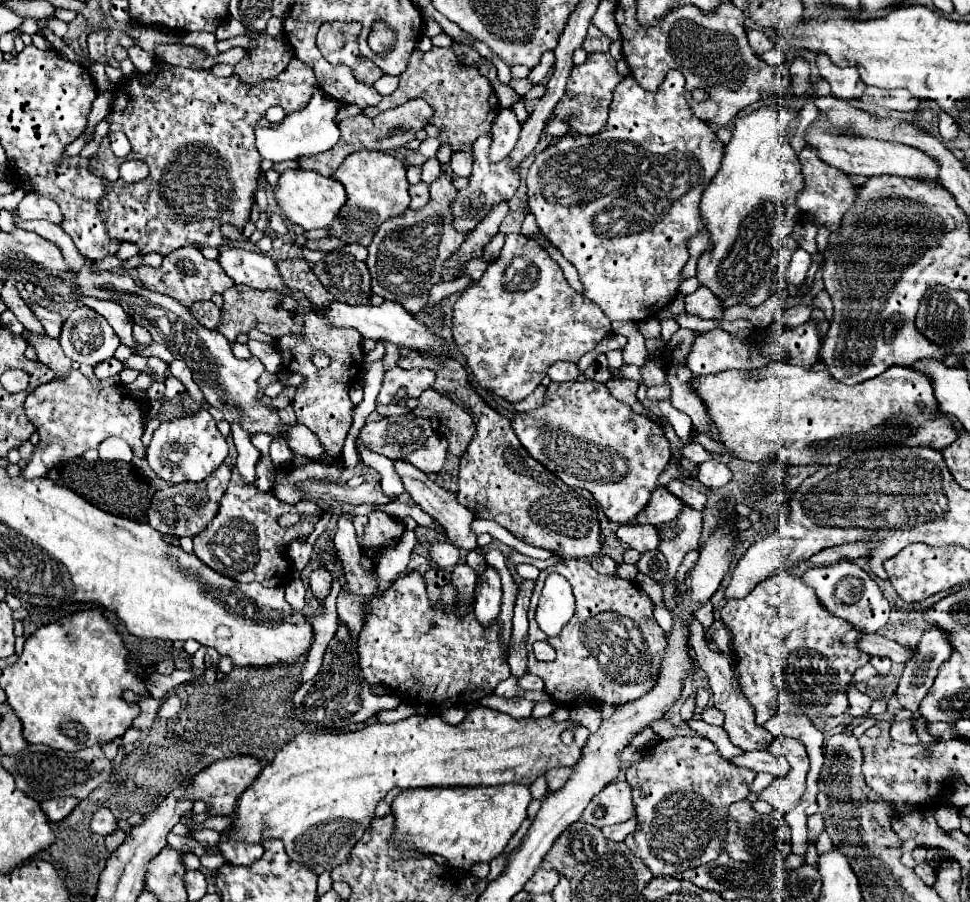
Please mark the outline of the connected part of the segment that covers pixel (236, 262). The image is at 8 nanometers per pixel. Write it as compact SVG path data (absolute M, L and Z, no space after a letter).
M227 246L221 250L217 262L233 278L235 284L247 284L259 290L283 290L289 292L283 286L283 280L273 264L273 260L265 254L249 252L243 248Z

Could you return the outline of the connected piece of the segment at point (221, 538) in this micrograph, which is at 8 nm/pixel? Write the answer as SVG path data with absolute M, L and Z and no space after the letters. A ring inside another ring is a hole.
M233 466L231 482L221 498L221 506L211 524L193 538L193 552L215 572L227 574L237 582L261 582L263 586L283 586L281 582L291 574L293 566L287 556L287 546L299 536L309 536L319 522L323 508L311 500L301 500L291 506L275 498L273 490L261 492L255 482L245 482ZM283 514L303 514L301 522L291 528L283 528L277 524L277 518Z

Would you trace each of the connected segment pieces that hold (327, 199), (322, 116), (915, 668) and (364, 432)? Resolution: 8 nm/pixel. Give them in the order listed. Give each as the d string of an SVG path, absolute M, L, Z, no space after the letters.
M287 170L285 174L281 174L275 196L277 204L281 206L281 214L291 224L299 224L305 230L329 228L347 202L347 194L341 182L337 182L335 178L325 178L313 170Z
M325 92L313 94L311 102L297 112L291 112L279 128L257 128L257 150L265 160L275 162L285 162L285 160L299 160L309 154L319 154L329 148L333 148L339 142L339 126L335 122L337 114L341 110L341 102L335 98L329 98Z
M931 628L923 634L917 644L917 654L905 664L899 688L895 692L905 710L917 712L919 702L925 698L941 664L949 660L951 652L951 636L945 630Z
M409 412L365 424L357 438L357 446L367 444L367 448L371 448L373 452L383 454L391 460L399 460L423 446L431 434L431 420Z

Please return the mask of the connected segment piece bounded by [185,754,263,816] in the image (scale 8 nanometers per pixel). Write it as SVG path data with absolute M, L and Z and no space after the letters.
M237 754L233 758L223 758L223 760L215 762L215 764L211 764L209 768L201 770L193 778L193 782L189 786L189 794L185 794L185 796L189 796L191 800L203 800L203 802L211 804L215 816L231 816L235 812L235 800L237 800L237 796L245 788L251 786L251 782L259 776L261 770L263 770L261 760L255 758L255 756L251 756L251 754Z

